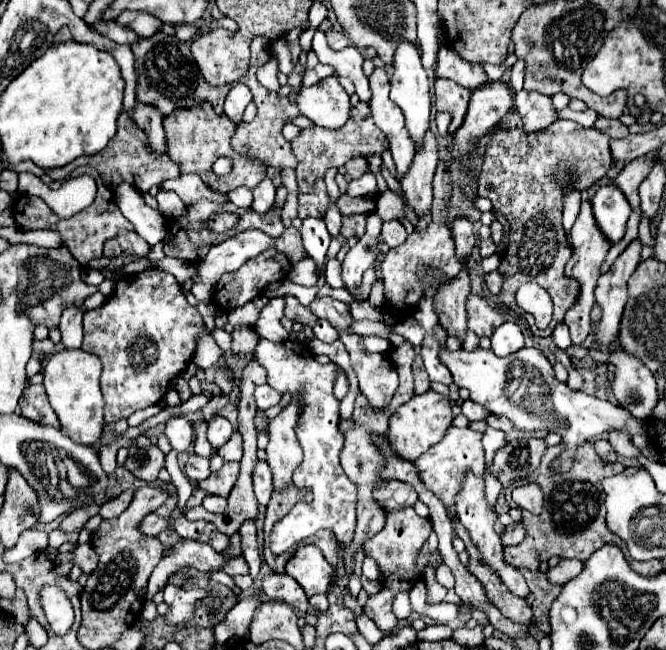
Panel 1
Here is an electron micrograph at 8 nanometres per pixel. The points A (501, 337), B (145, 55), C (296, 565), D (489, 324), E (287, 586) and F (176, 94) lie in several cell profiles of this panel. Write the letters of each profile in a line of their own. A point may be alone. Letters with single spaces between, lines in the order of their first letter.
A
B F
C
D
E

